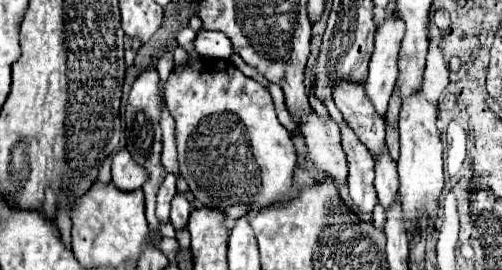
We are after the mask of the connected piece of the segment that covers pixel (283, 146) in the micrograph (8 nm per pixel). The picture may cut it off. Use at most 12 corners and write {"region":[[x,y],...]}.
{"region":[[229,59],[175,67],[165,105],[195,199],[239,219],[297,163],[269,91]]}

